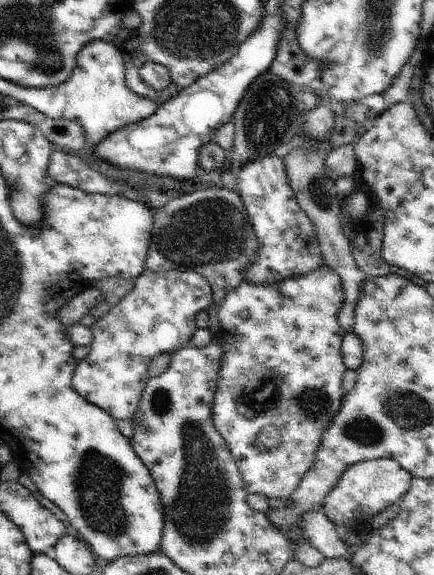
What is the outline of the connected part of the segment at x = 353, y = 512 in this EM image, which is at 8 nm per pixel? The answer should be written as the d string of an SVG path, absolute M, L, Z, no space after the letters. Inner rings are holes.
M395 459L366 460L350 466L339 484L325 497L321 510L340 532L368 529L368 520L393 503L399 503L409 491L413 477ZM360 522L358 526L355 523Z

